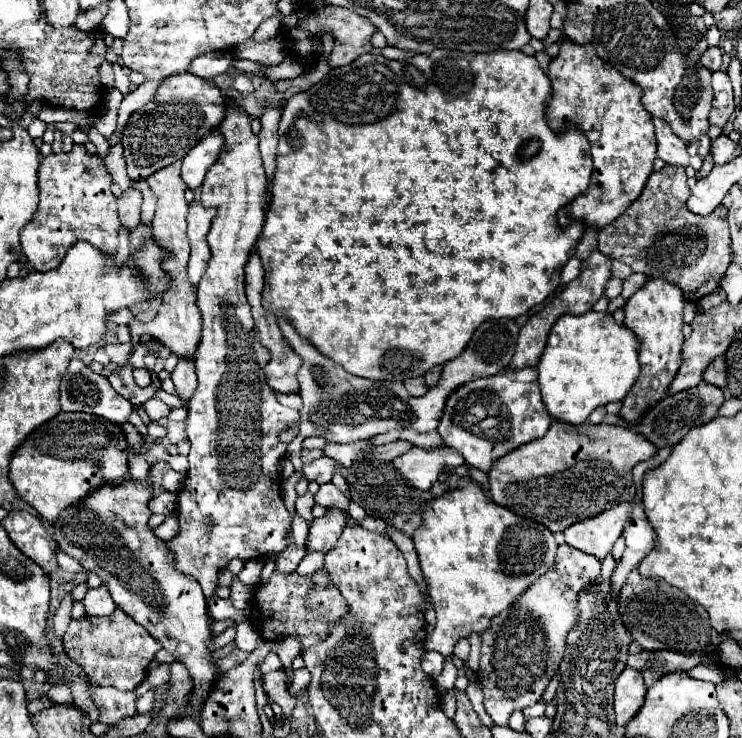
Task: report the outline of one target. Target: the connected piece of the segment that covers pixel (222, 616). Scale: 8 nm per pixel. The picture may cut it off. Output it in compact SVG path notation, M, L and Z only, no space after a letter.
M218 596L208 598L206 604L208 604L208 616L212 620L228 620L228 618L232 618L238 624L248 621L250 615L248 610L237 610L232 606L230 600L222 600Z

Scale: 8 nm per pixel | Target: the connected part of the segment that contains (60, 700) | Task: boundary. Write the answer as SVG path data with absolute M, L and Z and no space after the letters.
M50 684L48 690L44 692L44 696L52 702L52 704L64 704L64 702L72 702L70 690L64 684Z

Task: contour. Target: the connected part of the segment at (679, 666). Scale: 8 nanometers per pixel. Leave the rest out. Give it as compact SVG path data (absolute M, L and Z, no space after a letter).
M656 650L656 652L640 652L628 658L628 666L638 670L644 676L646 686L652 686L654 680L670 674L674 670L692 670L700 664L698 656L684 656L672 650Z

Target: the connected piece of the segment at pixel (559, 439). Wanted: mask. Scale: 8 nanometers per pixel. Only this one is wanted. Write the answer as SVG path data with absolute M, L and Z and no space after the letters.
M552 422L546 436L536 442L524 444L512 454L506 454L492 466L490 478L490 496L496 504L512 510L518 516L530 518L550 532L562 532L574 522L580 522L590 516L598 516L604 510L610 510L622 502L630 502L636 494L632 468L656 456L658 448L626 426L608 426L608 424L584 424L584 426L564 426L562 422Z

